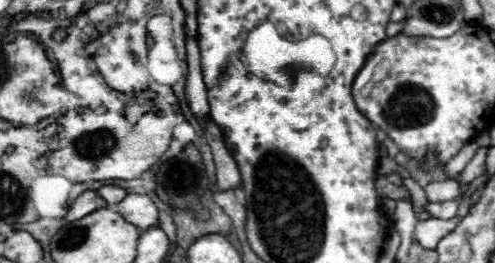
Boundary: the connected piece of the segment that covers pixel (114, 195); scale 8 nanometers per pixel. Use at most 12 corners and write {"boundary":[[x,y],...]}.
{"boundary":[[102,185],[98,191],[110,205],[120,203],[128,191],[118,185]]}

